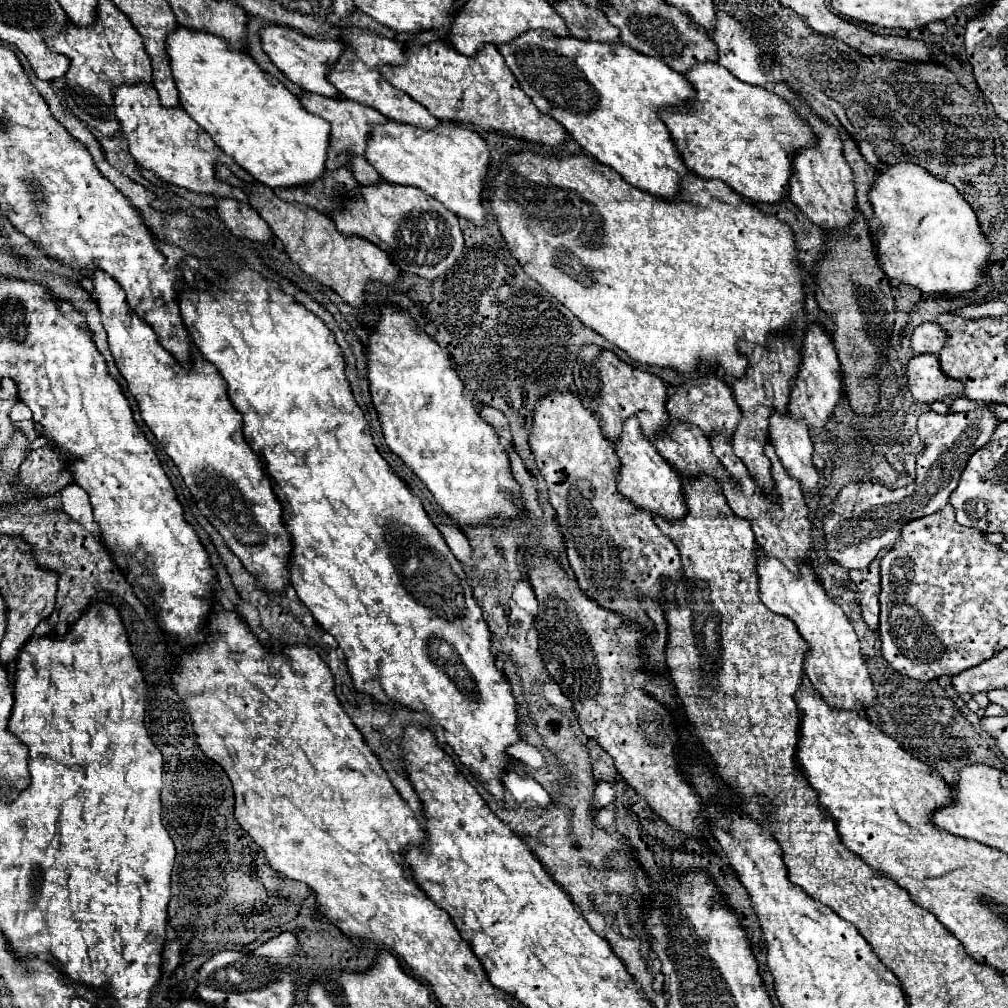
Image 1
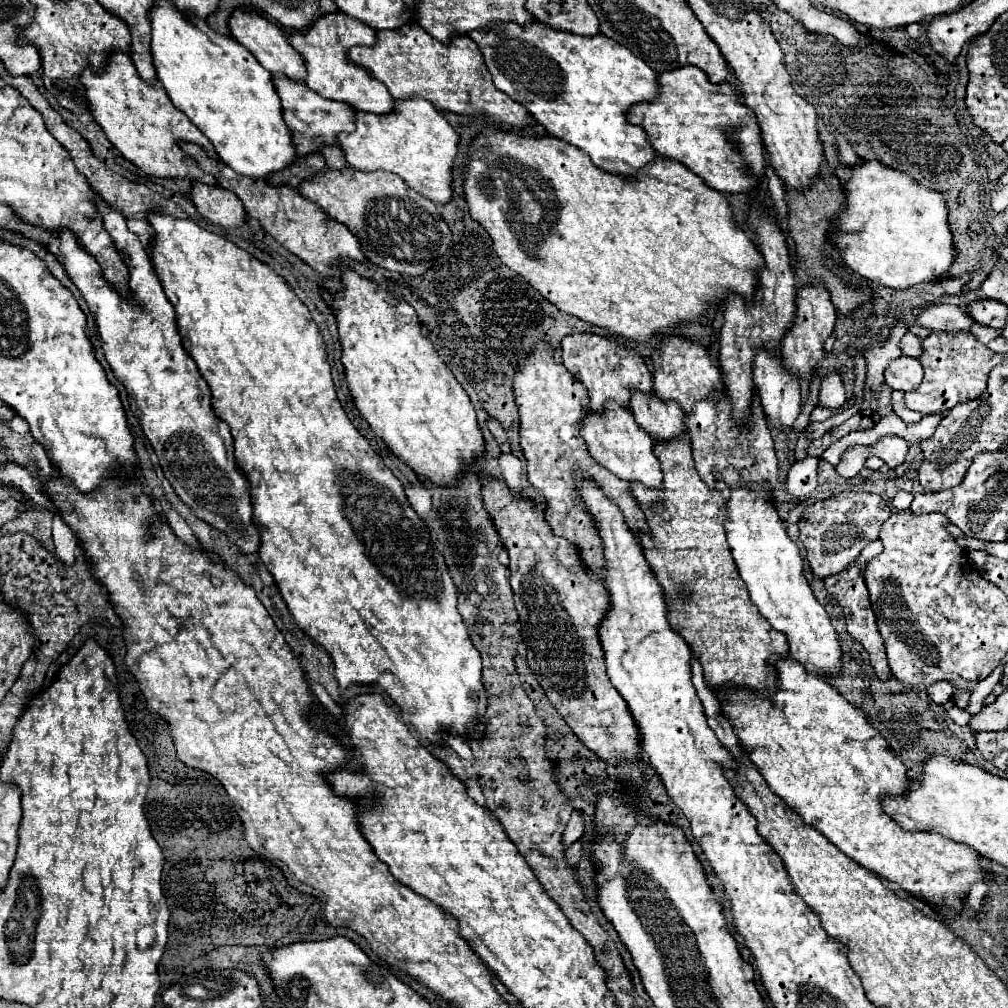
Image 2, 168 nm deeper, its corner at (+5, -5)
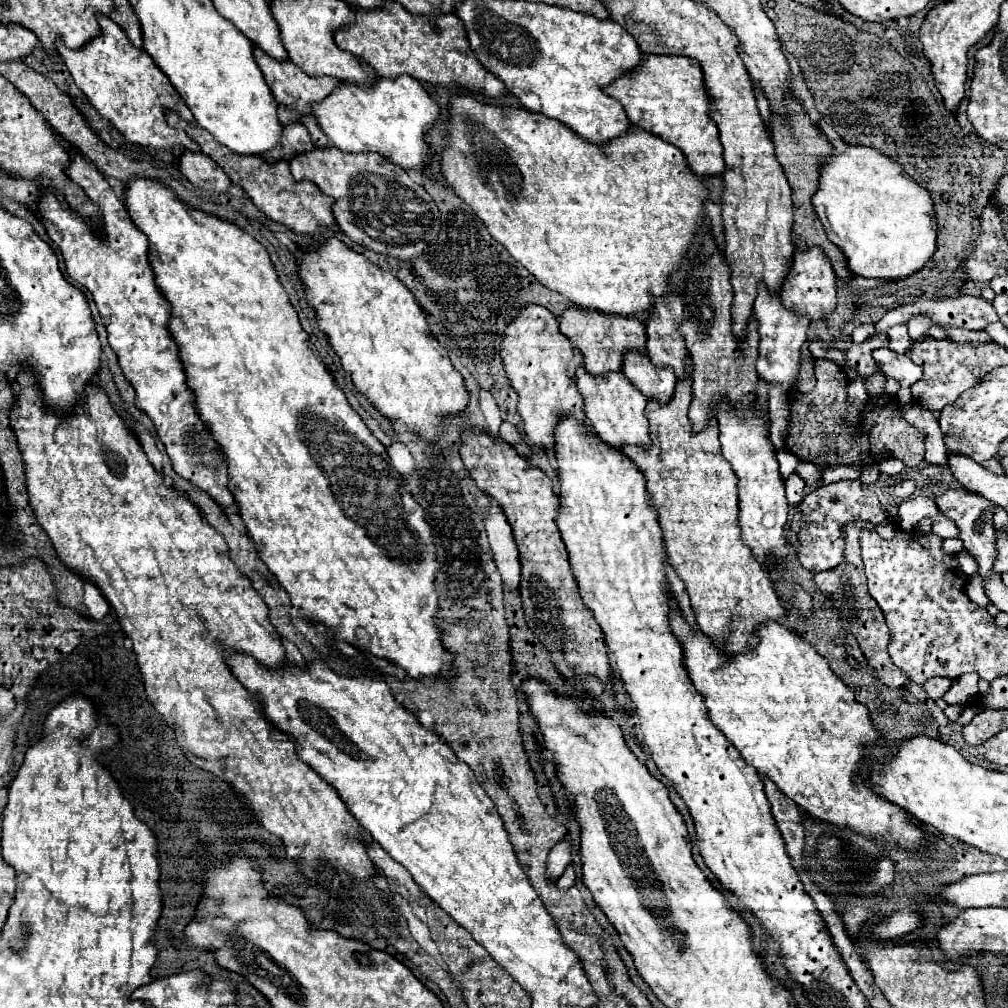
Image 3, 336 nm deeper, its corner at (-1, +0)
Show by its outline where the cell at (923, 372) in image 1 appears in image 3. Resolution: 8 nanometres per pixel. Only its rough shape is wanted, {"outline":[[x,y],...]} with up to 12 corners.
{"outline":[[873,350],[885,376],[911,386],[923,370],[907,354]]}

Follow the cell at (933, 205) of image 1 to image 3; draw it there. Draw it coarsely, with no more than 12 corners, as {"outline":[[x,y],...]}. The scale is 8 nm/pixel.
{"outline":[[879,150],[821,162],[811,202],[857,276],[937,250],[931,194]]}

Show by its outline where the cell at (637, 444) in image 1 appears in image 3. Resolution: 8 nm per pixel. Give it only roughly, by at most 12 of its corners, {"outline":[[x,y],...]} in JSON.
{"outline":[[577,368],[585,416],[607,444],[649,444],[647,398]]}

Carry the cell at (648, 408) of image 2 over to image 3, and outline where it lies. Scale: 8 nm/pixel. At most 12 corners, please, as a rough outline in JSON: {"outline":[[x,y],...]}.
{"outline":[[627,352],[623,372],[647,398],[671,400],[671,368],[655,368],[645,352]]}

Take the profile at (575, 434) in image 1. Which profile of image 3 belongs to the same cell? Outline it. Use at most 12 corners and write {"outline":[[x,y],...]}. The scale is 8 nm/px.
{"outline":[[527,304],[501,360],[529,442],[555,452],[563,414],[583,414],[583,356],[557,318]]}

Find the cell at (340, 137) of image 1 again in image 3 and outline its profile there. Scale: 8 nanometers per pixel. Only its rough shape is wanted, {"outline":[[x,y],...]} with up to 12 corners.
{"outline":[[253,44],[257,66],[287,126],[311,114],[337,86],[331,76],[307,76]]}

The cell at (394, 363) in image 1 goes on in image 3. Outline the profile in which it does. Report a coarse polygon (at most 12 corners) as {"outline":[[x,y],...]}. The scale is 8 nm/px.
{"outline":[[327,238],[297,260],[345,372],[423,440],[467,388],[409,288]]}

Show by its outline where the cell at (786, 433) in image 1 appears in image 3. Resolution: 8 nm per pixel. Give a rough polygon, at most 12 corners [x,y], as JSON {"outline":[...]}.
{"outline":[[757,286],[757,372],[797,386],[807,316]]}

